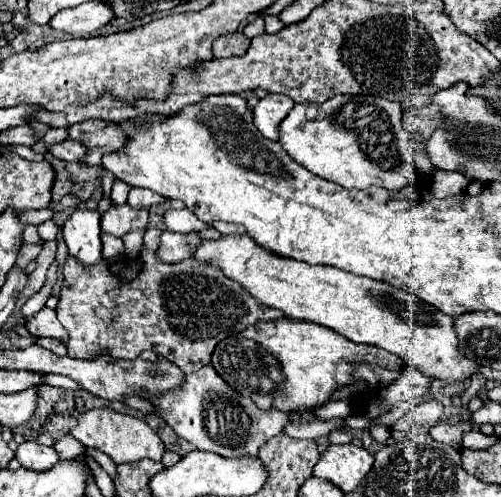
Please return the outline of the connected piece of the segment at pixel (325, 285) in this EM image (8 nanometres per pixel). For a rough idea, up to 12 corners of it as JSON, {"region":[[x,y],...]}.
{"region":[[248,235],[202,241],[266,307],[460,383],[454,319],[404,289]]}

